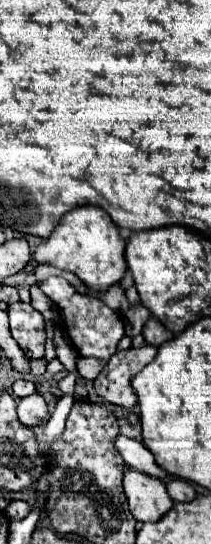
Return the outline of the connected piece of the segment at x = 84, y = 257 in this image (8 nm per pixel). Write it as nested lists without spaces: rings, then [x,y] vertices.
[[[82,207],[70,211],[60,219],[60,223],[54,227],[54,233],[36,247],[34,259],[36,263],[48,263],[64,271],[72,271],[90,289],[106,291],[126,273],[124,245],[126,243],[118,235],[118,227],[110,219],[110,215],[106,215],[98,207]]]

